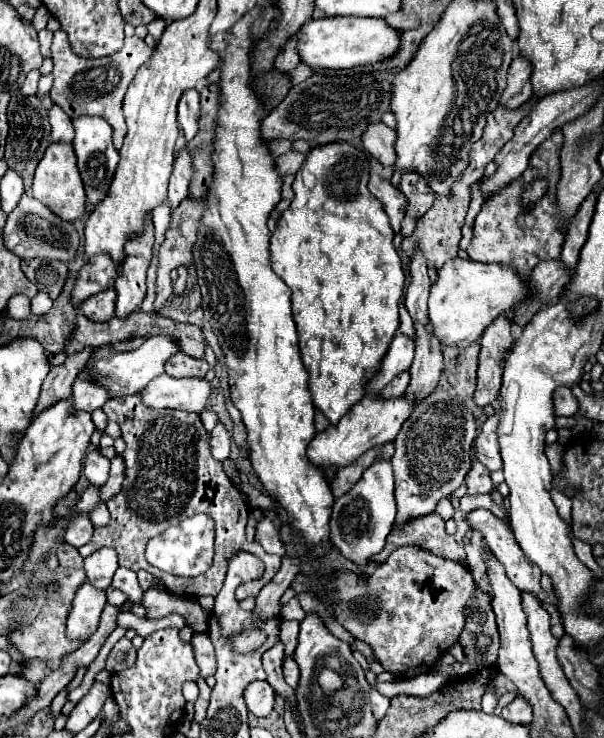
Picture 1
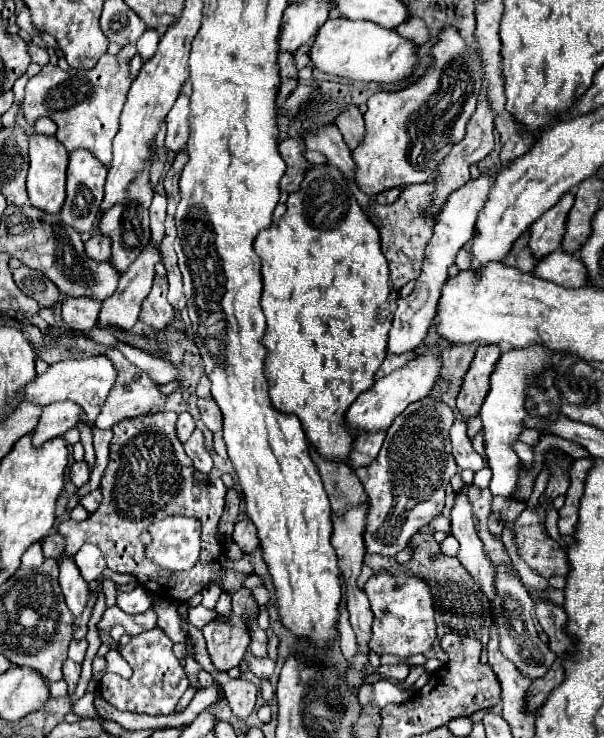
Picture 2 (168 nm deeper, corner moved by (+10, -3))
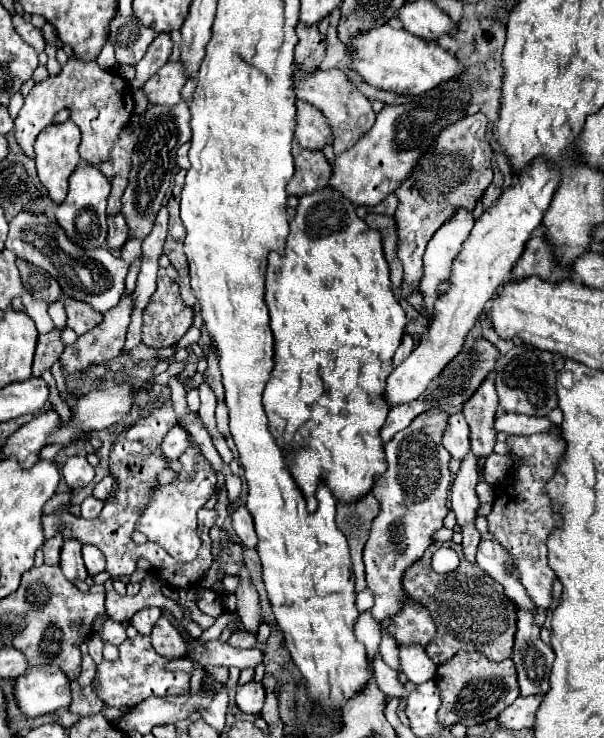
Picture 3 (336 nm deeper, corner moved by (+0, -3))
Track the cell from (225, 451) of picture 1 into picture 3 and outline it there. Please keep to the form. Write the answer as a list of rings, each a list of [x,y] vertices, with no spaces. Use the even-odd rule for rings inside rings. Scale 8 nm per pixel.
[[[188,448],[178,460],[182,462],[178,478],[166,486],[158,486],[150,494],[150,502],[140,514],[134,530],[142,532],[150,542],[156,542],[162,548],[166,548],[166,552],[178,562],[190,562],[196,558],[196,552],[202,546],[202,540],[196,532],[196,514],[214,494],[216,472],[212,470],[210,462],[202,456],[202,452],[196,448]]]

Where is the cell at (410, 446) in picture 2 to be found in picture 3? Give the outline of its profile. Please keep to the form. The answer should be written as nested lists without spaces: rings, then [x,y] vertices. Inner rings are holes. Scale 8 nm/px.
[[[440,408],[428,410],[404,430],[394,434],[394,438],[384,446],[388,470],[376,478],[372,494],[380,498],[380,514],[376,516],[370,538],[364,546],[366,582],[374,594],[374,606],[370,614],[380,624],[382,642],[380,654],[388,666],[400,670],[398,664],[398,644],[386,632],[384,624],[390,616],[402,610],[408,594],[402,586],[404,572],[422,558],[426,548],[432,544],[432,534],[442,528],[442,520],[448,514],[446,498],[450,490],[452,472],[448,470],[450,454],[442,448],[442,432],[446,428],[446,412]]]

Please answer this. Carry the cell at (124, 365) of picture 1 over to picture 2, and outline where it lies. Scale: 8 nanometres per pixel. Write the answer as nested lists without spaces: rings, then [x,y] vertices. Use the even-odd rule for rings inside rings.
[[[90,356],[90,358],[80,358],[80,360],[64,360],[58,364],[52,364],[46,374],[36,376],[34,384],[26,388],[26,400],[36,400],[38,404],[52,404],[58,400],[74,400],[84,408],[86,414],[86,426],[94,428],[96,418],[100,414],[100,408],[114,388],[118,378],[118,370],[114,368],[112,360],[106,356]]]

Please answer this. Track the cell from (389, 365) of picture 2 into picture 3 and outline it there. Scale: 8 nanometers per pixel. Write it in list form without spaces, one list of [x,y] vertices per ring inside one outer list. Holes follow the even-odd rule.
[[[404,334],[402,344],[400,344],[400,348],[396,350],[396,356],[394,356],[394,366],[402,364],[412,354],[412,350],[414,350],[414,340],[412,340],[410,334]]]

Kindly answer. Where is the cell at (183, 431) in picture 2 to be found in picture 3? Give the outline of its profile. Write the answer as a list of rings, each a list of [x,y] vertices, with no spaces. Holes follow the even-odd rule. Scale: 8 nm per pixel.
[[[174,426],[162,440],[162,454],[166,458],[178,458],[188,448],[190,434],[182,426]]]

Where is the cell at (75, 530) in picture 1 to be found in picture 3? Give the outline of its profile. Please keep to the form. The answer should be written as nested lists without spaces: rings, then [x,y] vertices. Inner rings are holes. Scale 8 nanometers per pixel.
[[[58,533],[54,538],[46,540],[44,546],[42,546],[42,552],[44,552],[44,564],[52,564],[56,566],[58,564],[58,552],[62,548],[63,538],[62,534]]]

